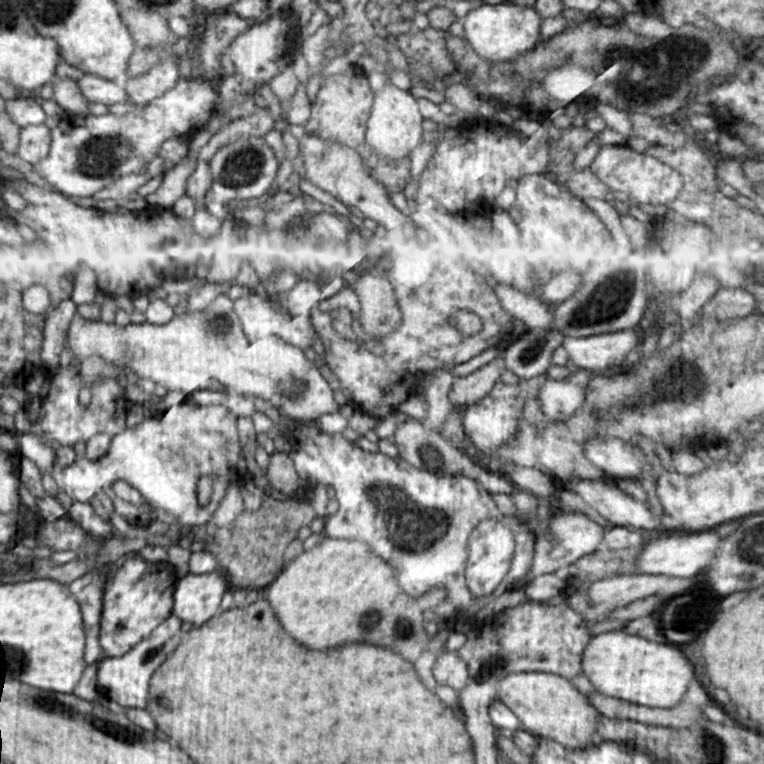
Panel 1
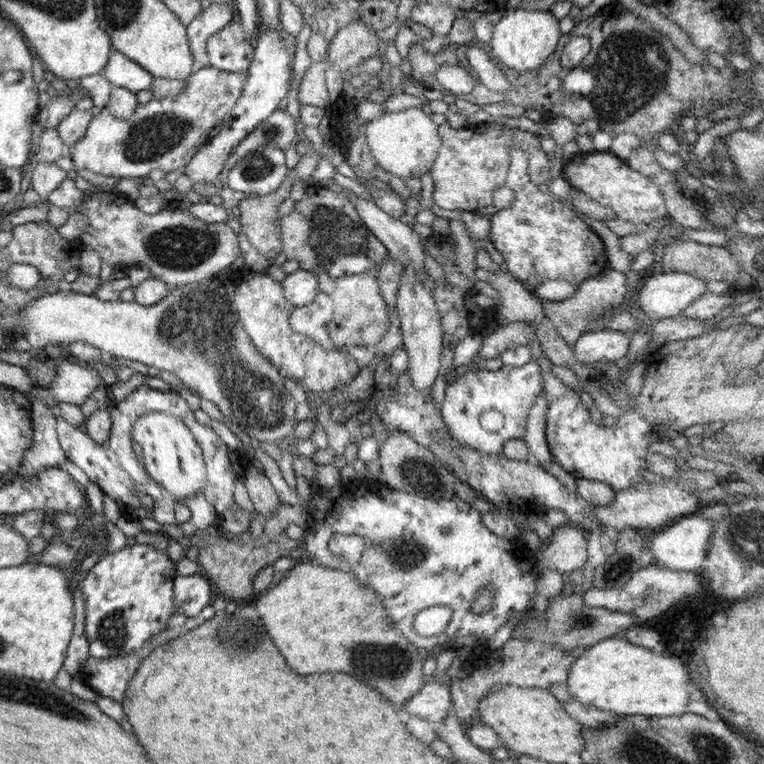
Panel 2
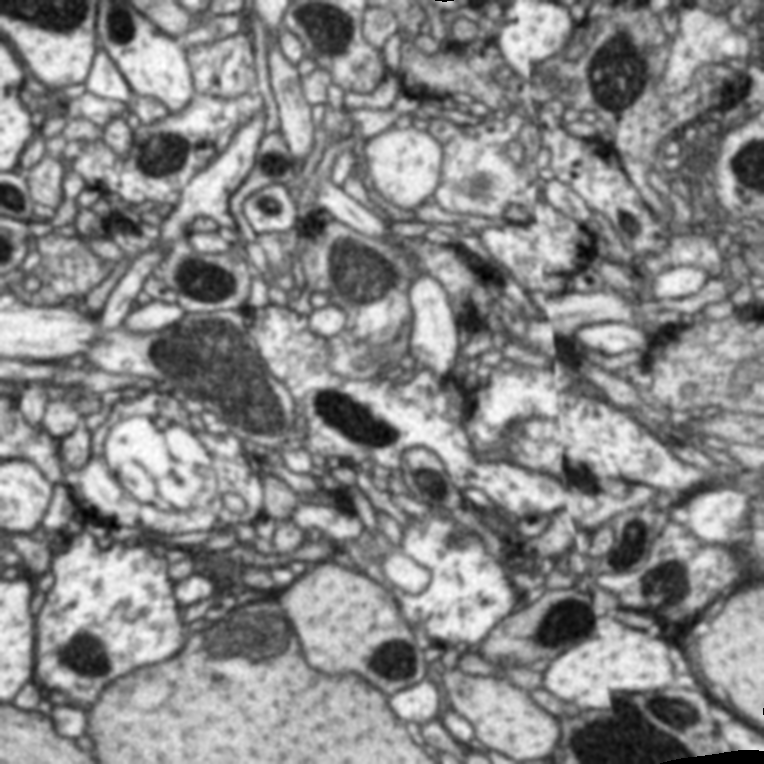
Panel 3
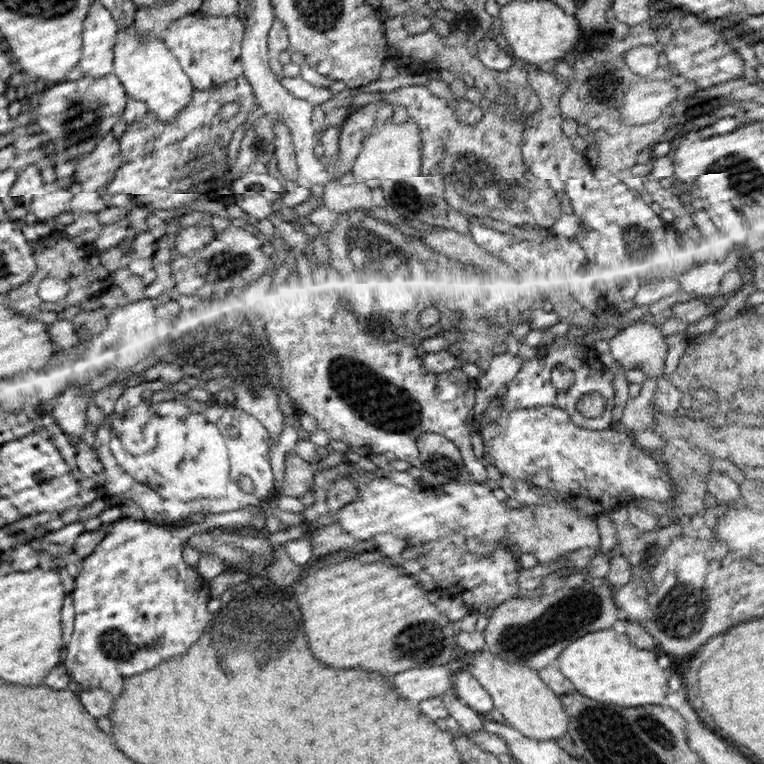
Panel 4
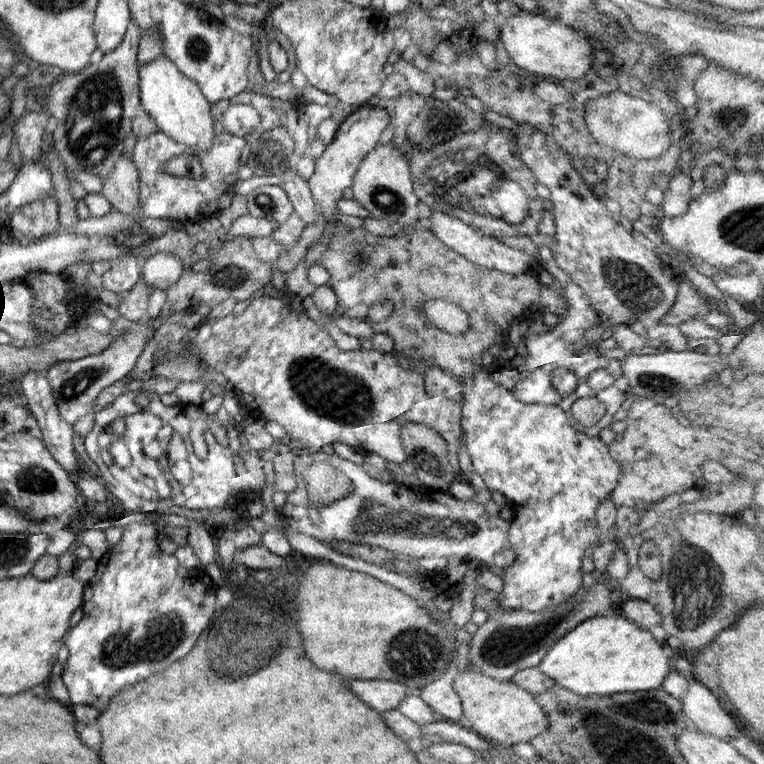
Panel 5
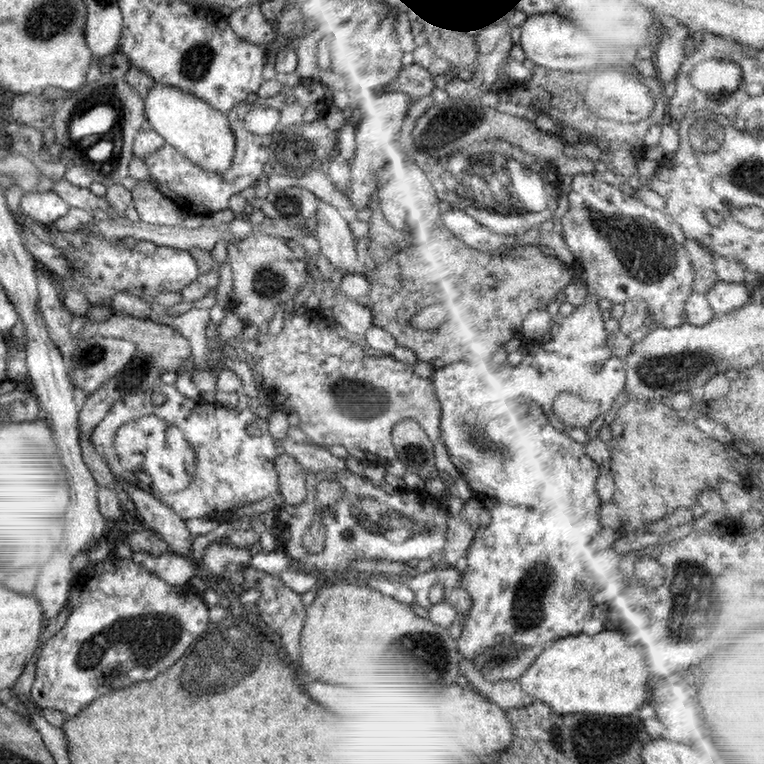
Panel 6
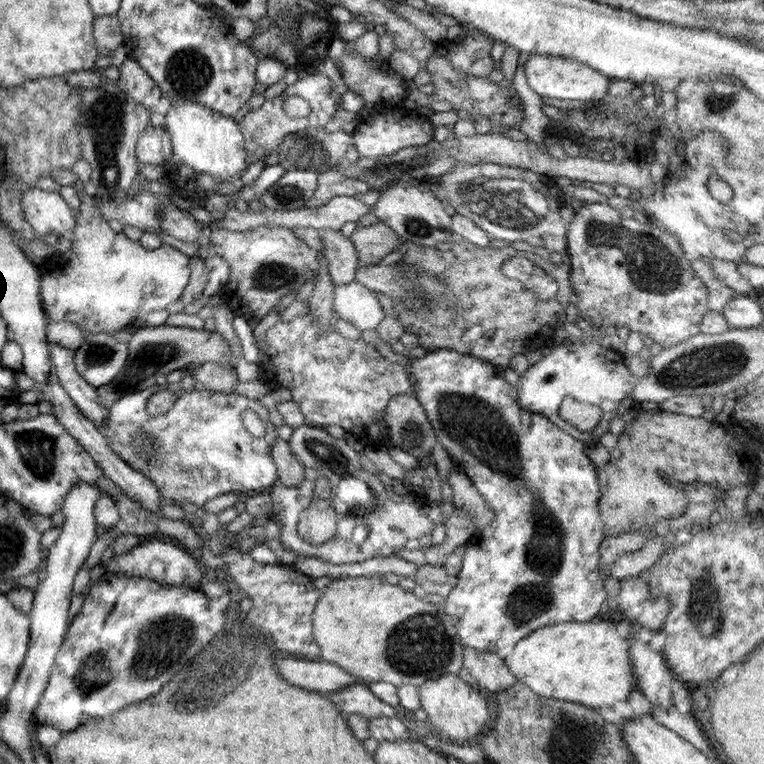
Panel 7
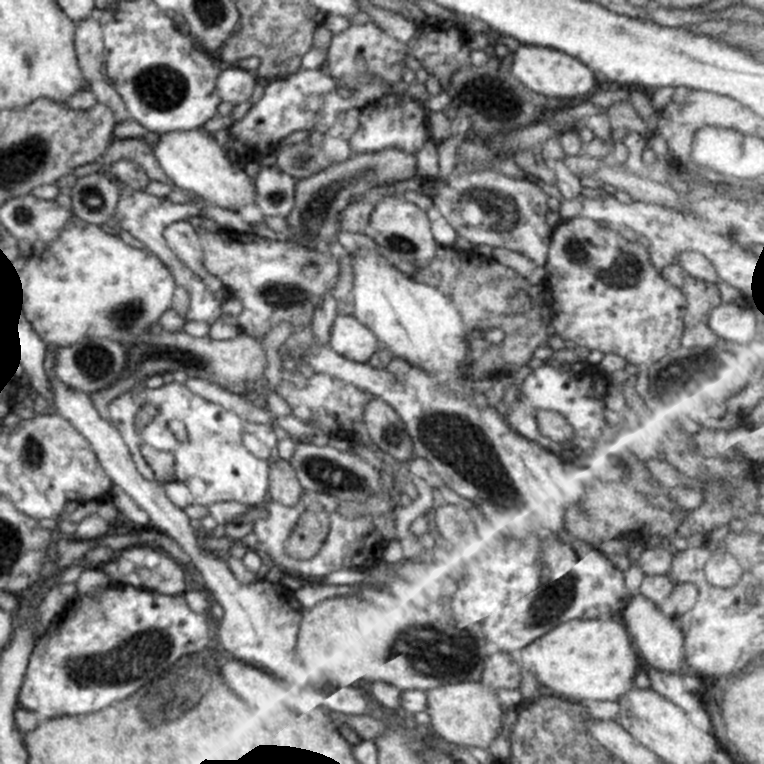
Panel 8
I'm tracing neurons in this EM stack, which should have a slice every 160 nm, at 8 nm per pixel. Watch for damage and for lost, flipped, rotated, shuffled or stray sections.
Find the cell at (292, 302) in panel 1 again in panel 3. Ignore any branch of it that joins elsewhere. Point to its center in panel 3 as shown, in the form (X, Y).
(329, 322)

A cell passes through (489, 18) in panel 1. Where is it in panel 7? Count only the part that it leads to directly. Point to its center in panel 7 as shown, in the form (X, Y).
(551, 76)

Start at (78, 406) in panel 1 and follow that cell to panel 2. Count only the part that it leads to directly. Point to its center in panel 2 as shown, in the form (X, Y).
(75, 381)

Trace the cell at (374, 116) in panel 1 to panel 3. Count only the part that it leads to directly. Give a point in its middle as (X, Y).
(405, 164)

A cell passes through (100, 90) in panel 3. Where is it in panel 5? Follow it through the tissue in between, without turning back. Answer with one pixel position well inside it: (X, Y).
(112, 17)

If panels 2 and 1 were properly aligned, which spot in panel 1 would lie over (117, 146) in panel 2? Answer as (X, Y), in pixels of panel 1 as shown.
(82, 159)

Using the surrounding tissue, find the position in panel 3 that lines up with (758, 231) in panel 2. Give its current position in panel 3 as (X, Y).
(745, 227)

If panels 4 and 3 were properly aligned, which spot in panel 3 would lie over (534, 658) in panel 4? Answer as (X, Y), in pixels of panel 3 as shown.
(508, 678)

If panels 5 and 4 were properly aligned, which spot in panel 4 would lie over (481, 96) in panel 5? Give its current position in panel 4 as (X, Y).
(488, 94)

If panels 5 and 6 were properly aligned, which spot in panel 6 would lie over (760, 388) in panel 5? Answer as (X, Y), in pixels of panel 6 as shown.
(756, 374)

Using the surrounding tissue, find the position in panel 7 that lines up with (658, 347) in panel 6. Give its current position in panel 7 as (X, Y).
(666, 353)

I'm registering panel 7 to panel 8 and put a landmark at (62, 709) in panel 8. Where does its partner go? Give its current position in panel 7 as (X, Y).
(83, 722)

